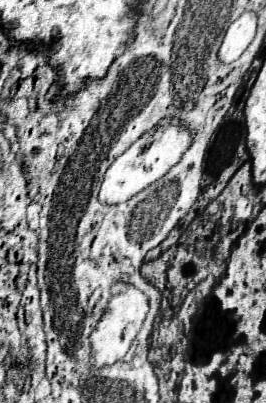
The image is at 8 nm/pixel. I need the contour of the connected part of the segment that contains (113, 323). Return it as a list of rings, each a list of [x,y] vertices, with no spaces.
[[[113,284],[111,288],[113,298],[109,302],[109,308],[105,310],[105,316],[101,318],[101,322],[97,324],[95,332],[91,334],[91,346],[93,346],[93,362],[95,366],[105,366],[105,364],[113,364],[119,358],[125,356],[125,352],[129,350],[133,338],[137,336],[137,332],[141,330],[141,324],[145,320],[147,314],[147,296],[129,286],[129,284]]]

